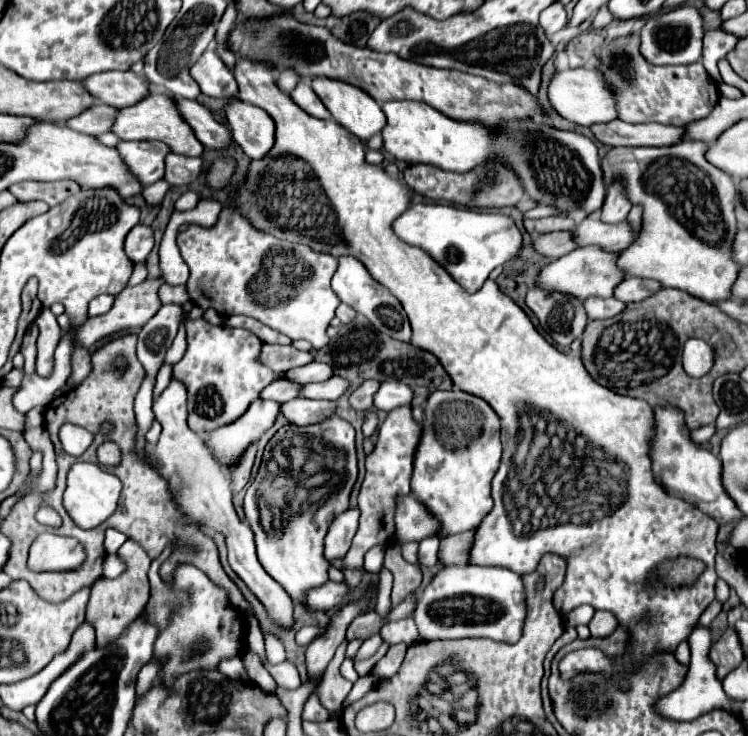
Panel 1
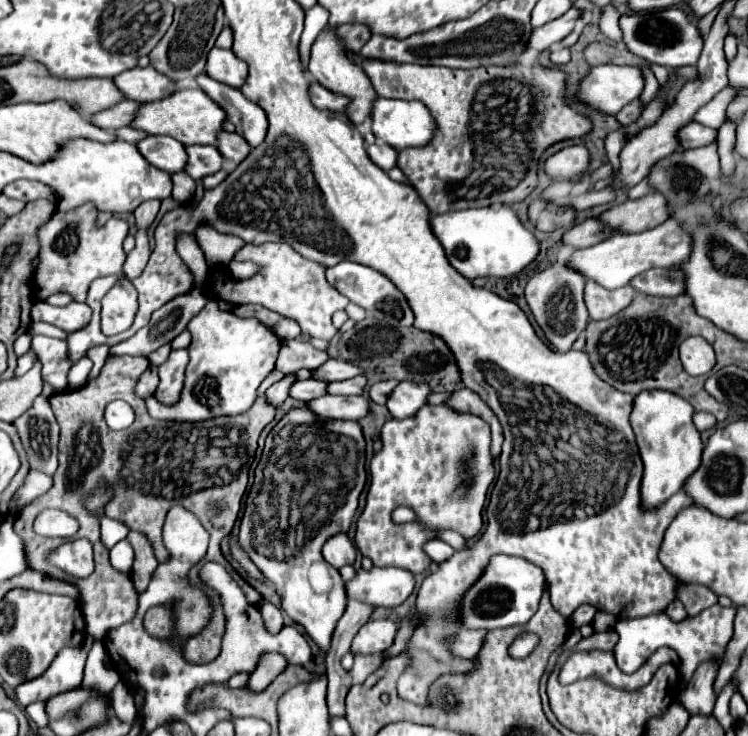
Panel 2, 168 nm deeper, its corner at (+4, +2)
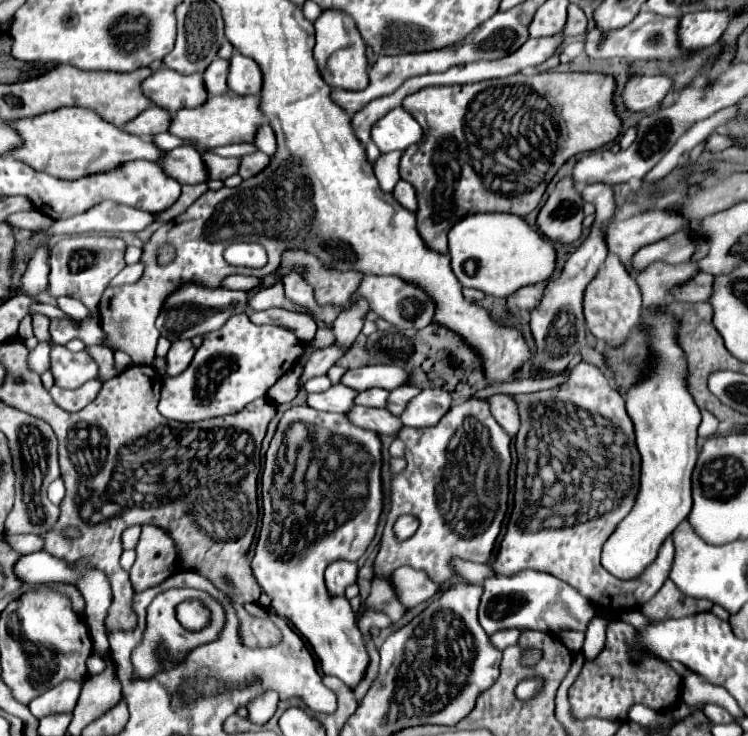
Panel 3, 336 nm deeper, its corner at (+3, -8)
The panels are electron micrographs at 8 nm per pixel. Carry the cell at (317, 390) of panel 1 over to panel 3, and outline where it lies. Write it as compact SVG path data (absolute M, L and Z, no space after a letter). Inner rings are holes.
M369 388L369 390L363 390L355 396L355 404L371 406L371 408L385 408L387 396L389 396L389 392L383 388Z

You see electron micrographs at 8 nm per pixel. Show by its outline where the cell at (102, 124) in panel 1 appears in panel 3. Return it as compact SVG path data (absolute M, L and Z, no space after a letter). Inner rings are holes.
M149 106L137 118L133 118L125 126L121 126L121 130L127 130L127 134L135 134L139 138L147 138L147 136L159 134L159 132L165 132L169 118L171 116L167 110L161 110L157 106Z

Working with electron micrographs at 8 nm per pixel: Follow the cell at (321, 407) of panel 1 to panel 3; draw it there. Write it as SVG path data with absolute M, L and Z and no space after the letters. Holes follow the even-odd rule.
M353 406L347 412L347 418L351 420L351 424L355 424L359 428L365 428L365 430L373 430L377 434L397 434L403 428L403 424L399 422L399 418L393 416L385 408Z

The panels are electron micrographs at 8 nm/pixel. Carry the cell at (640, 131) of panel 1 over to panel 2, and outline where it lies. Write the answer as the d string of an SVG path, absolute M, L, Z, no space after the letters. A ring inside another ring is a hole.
M692 122L692 124L684 126L684 128L678 132L678 138L680 138L680 146L682 146L684 150L700 148L700 146L712 144L712 142L718 138L718 130L708 128L708 126L704 126L704 124L698 124L698 122Z

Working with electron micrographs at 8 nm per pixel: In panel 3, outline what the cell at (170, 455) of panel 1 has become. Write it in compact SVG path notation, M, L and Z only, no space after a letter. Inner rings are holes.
M189 340L183 342L173 342L171 350L167 354L167 368L165 368L165 376L179 376L193 360L195 348Z

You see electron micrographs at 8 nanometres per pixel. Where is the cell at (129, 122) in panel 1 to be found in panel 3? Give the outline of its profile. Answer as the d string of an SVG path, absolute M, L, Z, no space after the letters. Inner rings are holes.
M209 96L205 104L197 108L183 108L171 116L169 134L191 142L195 150L211 150L225 144L235 142L251 142L255 136L255 128L263 124L263 114L259 114L259 100L257 96L243 98L243 96Z

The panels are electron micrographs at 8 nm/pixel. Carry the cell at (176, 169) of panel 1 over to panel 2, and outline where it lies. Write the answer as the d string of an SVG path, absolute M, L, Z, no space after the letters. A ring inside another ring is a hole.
M194 144L194 146L188 146L186 152L188 152L188 162L184 170L194 180L202 180L204 176L210 176L222 168L222 154L218 152L216 146Z

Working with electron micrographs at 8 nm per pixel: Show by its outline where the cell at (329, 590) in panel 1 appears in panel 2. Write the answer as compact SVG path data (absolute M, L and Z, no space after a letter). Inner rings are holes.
M398 566L372 568L370 572L358 570L356 578L346 582L348 598L378 604L384 608L400 606L414 590L416 576Z

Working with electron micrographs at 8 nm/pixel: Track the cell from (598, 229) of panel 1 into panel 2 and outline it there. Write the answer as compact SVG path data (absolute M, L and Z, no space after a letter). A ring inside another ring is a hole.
M650 192L638 200L626 200L622 204L612 206L600 218L612 228L632 234L632 232L650 230L662 224L670 216L672 212L666 204L666 198L660 192Z

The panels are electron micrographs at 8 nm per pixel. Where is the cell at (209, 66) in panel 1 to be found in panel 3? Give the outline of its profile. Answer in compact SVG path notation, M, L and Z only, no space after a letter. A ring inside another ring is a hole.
M235 52L229 58L229 82L227 82L227 86L237 96L259 94L259 90L261 90L261 70L259 70L259 66L251 58Z

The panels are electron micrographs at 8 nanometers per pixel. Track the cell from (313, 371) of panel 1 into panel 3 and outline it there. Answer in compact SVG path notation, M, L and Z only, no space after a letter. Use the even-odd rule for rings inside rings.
M363 366L363 368L355 368L355 370L347 370L341 378L341 384L361 392L367 388L385 388L385 390L393 390L401 384L405 384L407 380L407 372L399 370L397 366Z

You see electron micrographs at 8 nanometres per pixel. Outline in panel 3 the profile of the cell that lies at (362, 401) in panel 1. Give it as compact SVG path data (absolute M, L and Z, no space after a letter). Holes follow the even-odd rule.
M399 386L395 390L389 392L389 398L387 398L387 410L395 416L401 414L401 410L407 406L407 402L417 396L421 390L419 388L413 388L413 386Z

